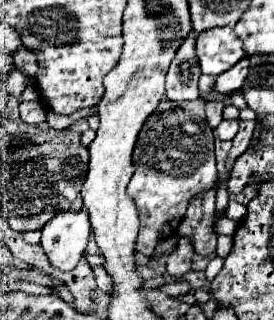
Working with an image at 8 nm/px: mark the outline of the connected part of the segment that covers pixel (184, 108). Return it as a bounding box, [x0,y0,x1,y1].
[127,100,217,256]

